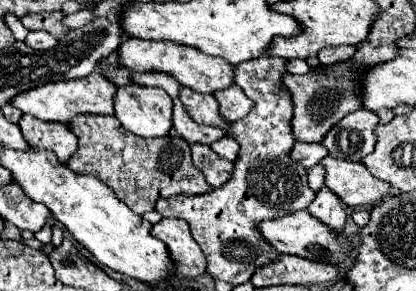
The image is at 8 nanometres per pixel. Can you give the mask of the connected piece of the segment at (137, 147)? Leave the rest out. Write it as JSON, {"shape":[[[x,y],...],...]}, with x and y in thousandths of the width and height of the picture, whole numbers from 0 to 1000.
{"shape":[[[180,399],[166,440],[190,474],[190,515],[161,570],[185,598],[219,598],[248,619],[281,680],[320,729],[349,735],[373,715],[382,680],[416,667],[483,667],[507,639],[459,557],[454,495],[440,474],[329,474],[296,454],[276,399]]]}

